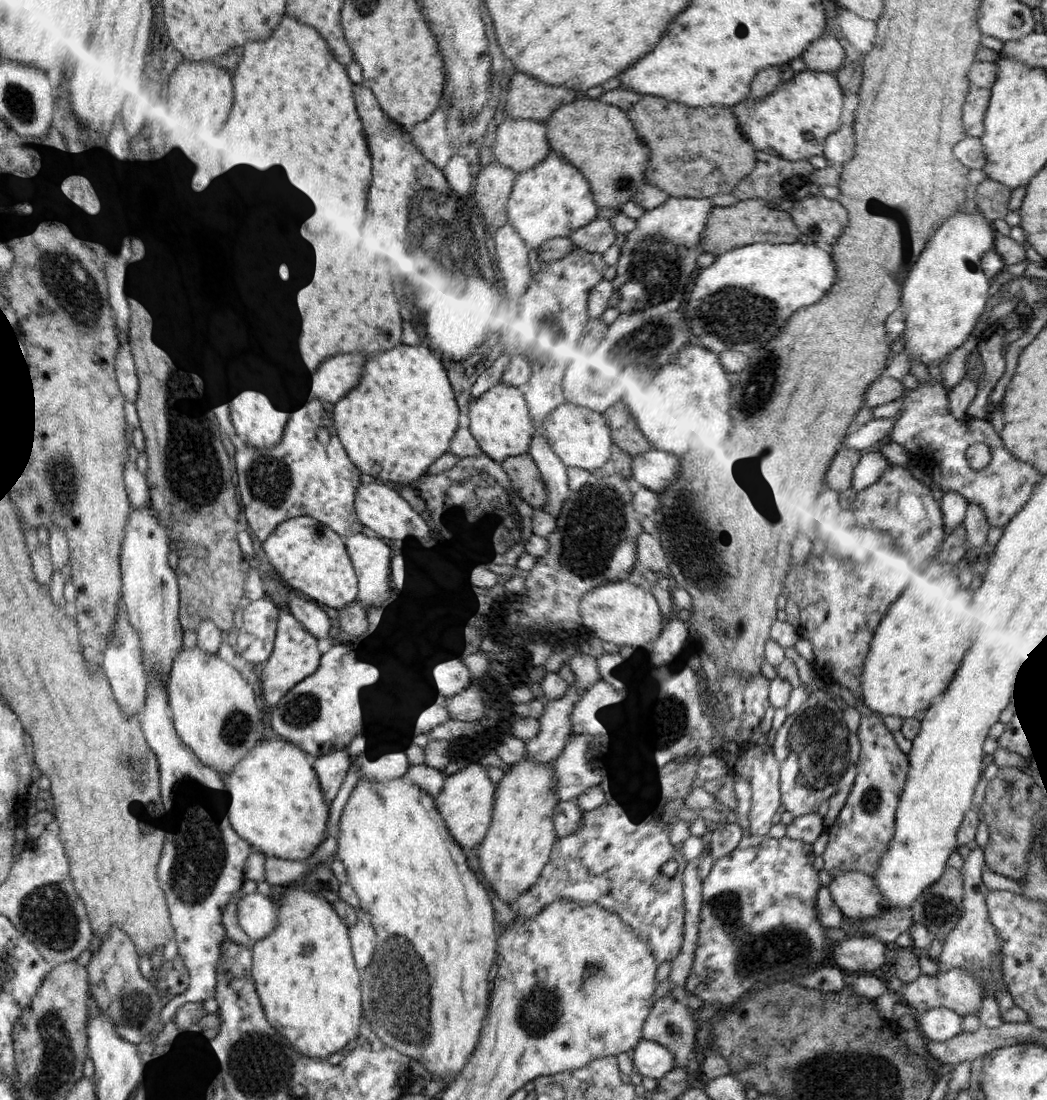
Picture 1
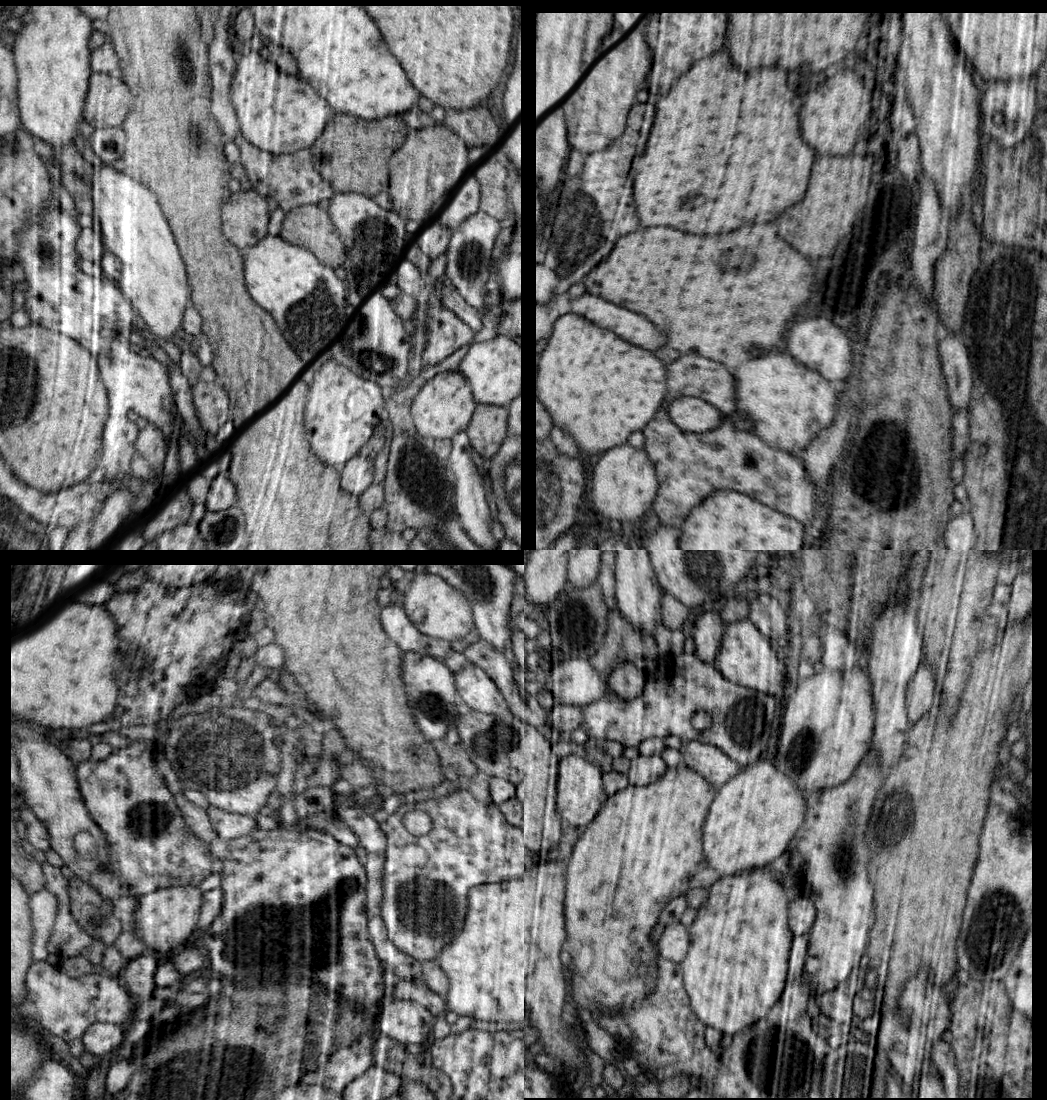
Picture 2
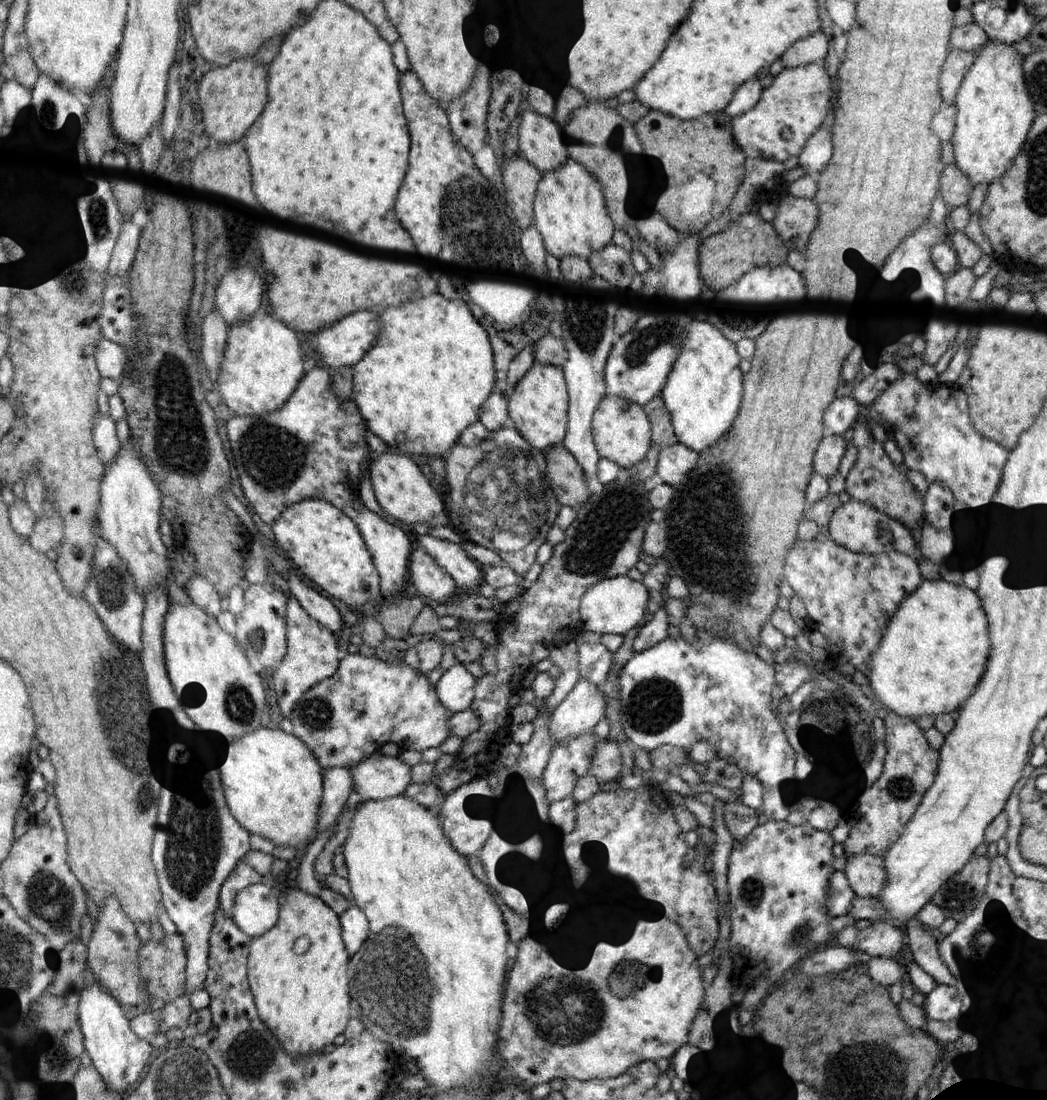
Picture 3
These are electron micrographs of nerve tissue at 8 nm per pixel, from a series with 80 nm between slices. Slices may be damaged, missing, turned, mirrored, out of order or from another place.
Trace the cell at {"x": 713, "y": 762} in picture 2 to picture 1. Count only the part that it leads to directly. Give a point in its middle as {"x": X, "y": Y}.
{"x": 330, "y": 771}

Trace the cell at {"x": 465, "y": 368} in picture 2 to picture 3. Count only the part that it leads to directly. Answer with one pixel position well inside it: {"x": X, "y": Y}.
{"x": 537, "y": 407}

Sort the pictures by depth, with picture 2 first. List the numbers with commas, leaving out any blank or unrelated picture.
2, 1, 3

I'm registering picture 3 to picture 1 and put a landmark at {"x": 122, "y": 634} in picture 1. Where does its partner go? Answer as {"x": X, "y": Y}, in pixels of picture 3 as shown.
{"x": 112, "y": 597}

